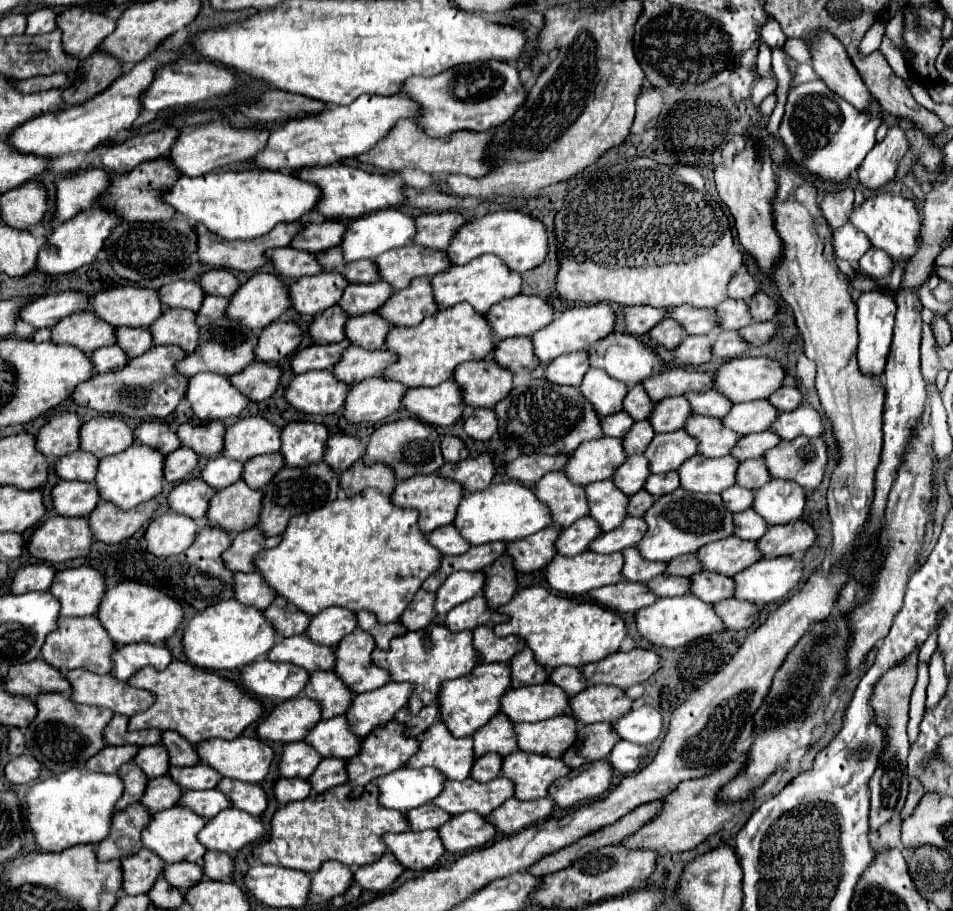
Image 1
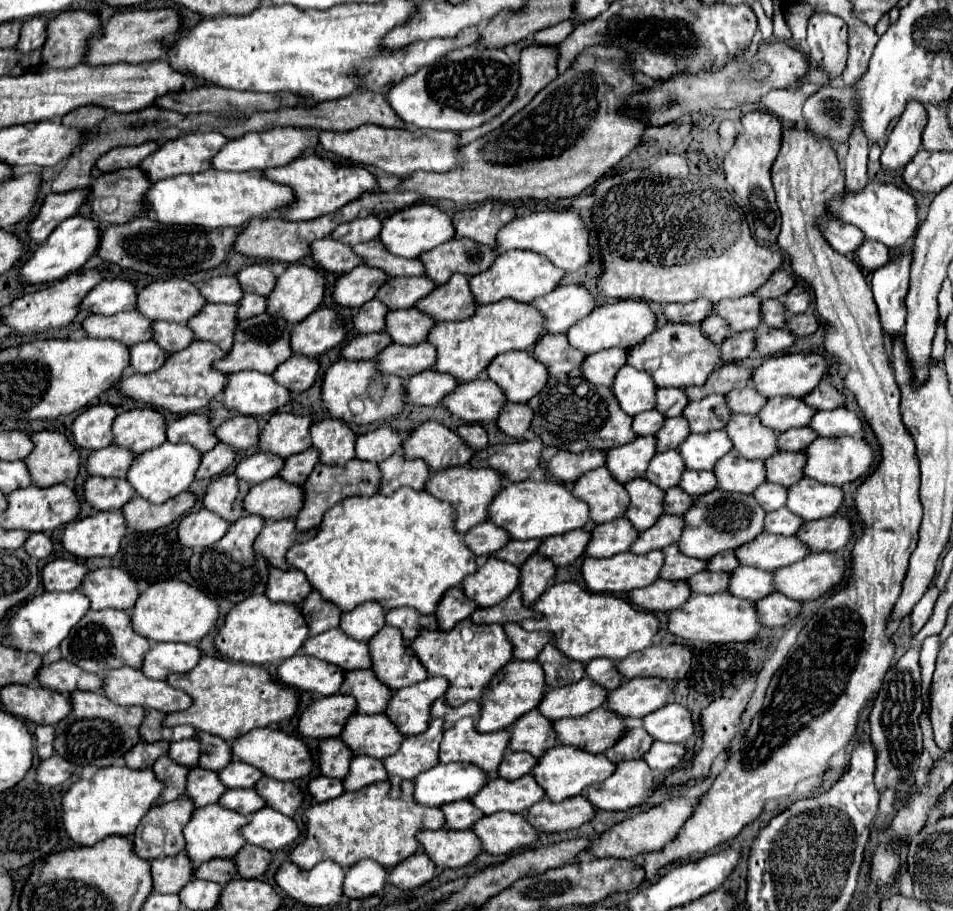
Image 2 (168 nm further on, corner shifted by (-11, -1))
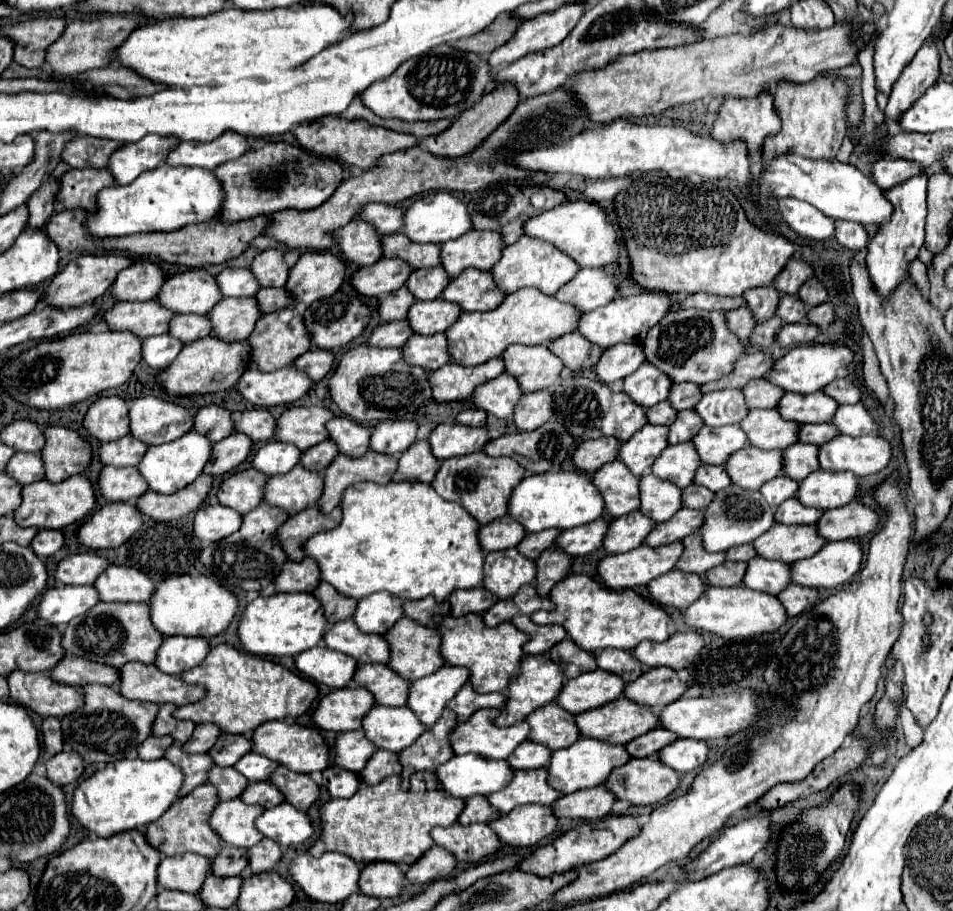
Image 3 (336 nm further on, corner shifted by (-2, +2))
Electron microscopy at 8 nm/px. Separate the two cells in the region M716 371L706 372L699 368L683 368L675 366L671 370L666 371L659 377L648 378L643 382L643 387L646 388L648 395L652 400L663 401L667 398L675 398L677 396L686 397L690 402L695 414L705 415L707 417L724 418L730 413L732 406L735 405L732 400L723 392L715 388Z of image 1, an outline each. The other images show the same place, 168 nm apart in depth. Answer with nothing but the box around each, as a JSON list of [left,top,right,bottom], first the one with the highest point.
[[643,366,715,401],[683,388,735,418]]

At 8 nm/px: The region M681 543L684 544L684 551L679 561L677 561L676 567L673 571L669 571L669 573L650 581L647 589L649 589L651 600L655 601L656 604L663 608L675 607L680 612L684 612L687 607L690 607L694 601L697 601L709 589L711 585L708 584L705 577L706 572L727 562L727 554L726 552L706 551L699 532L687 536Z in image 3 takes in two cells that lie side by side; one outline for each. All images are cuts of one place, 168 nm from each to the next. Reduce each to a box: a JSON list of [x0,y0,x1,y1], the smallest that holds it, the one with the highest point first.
[[675,532,727,575],[647,568,710,612]]

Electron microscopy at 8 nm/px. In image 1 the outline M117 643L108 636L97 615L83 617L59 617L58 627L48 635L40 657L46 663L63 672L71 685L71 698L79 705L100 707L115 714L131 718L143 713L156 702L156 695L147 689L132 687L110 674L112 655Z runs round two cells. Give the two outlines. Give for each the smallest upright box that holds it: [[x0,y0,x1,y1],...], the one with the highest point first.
[[40,615,117,675],[64,669,156,718]]

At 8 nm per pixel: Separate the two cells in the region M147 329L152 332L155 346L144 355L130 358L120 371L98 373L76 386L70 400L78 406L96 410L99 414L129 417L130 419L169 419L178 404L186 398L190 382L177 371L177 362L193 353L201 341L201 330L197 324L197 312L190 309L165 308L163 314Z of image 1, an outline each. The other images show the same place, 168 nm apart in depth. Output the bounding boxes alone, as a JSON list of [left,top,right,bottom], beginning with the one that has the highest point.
[[147,307,201,354],[70,345,190,421]]

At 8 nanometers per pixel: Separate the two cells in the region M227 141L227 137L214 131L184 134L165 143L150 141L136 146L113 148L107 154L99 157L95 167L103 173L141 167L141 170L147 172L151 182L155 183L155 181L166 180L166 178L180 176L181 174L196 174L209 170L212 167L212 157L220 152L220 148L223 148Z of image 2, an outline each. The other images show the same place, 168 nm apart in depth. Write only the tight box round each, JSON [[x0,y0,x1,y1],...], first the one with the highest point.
[[139,131,227,183],[95,141,162,173]]

